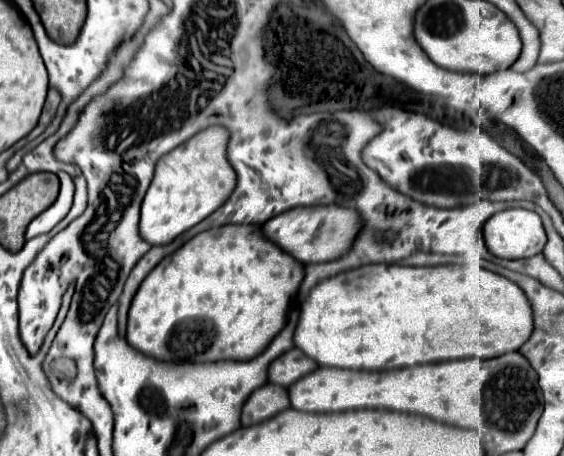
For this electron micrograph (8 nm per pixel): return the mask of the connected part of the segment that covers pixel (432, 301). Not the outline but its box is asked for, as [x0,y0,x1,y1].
[295,264,533,370]

